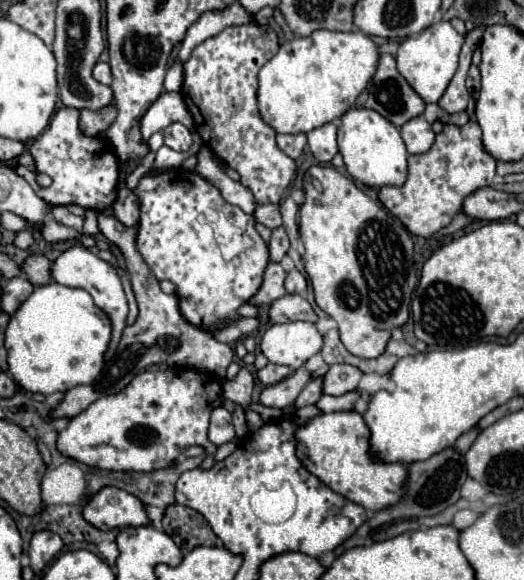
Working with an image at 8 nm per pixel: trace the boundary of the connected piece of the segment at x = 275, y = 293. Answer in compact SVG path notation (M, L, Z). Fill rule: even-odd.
M270 261L266 271L264 271L264 281L262 281L260 289L256 291L256 295L248 303L260 307L260 305L270 305L278 297L282 297L286 293L284 277L286 277L286 271L278 263Z

